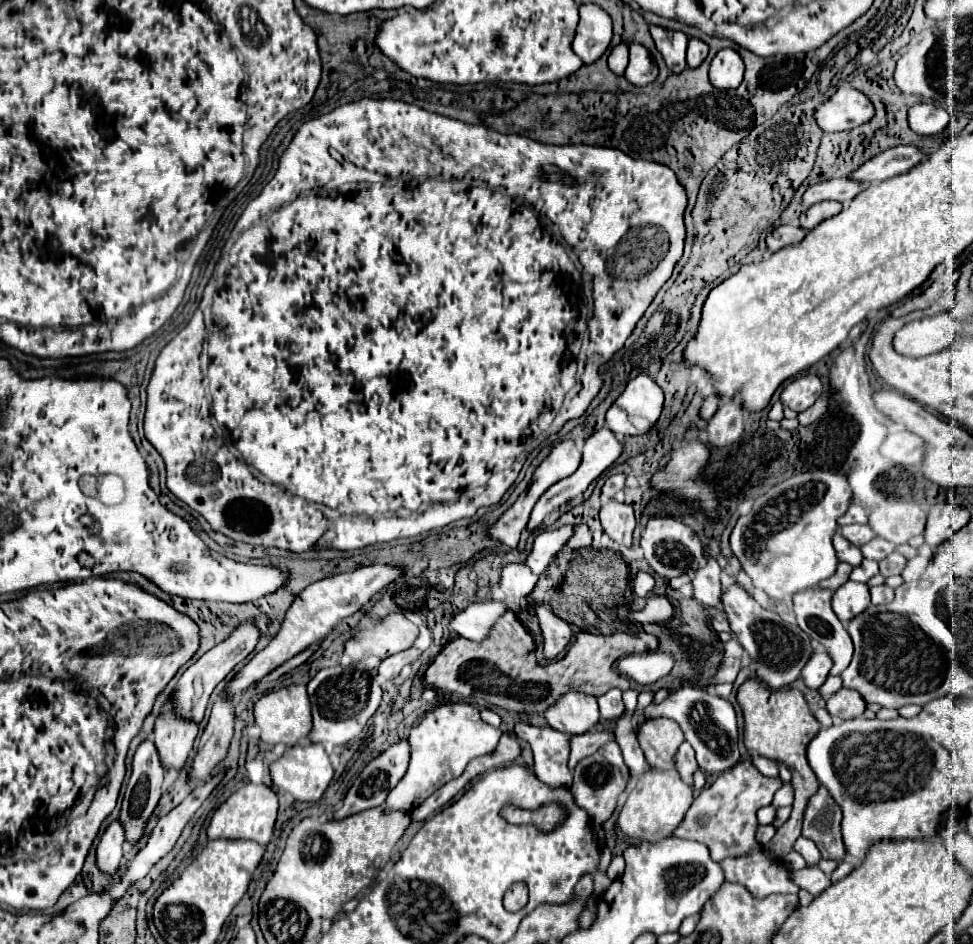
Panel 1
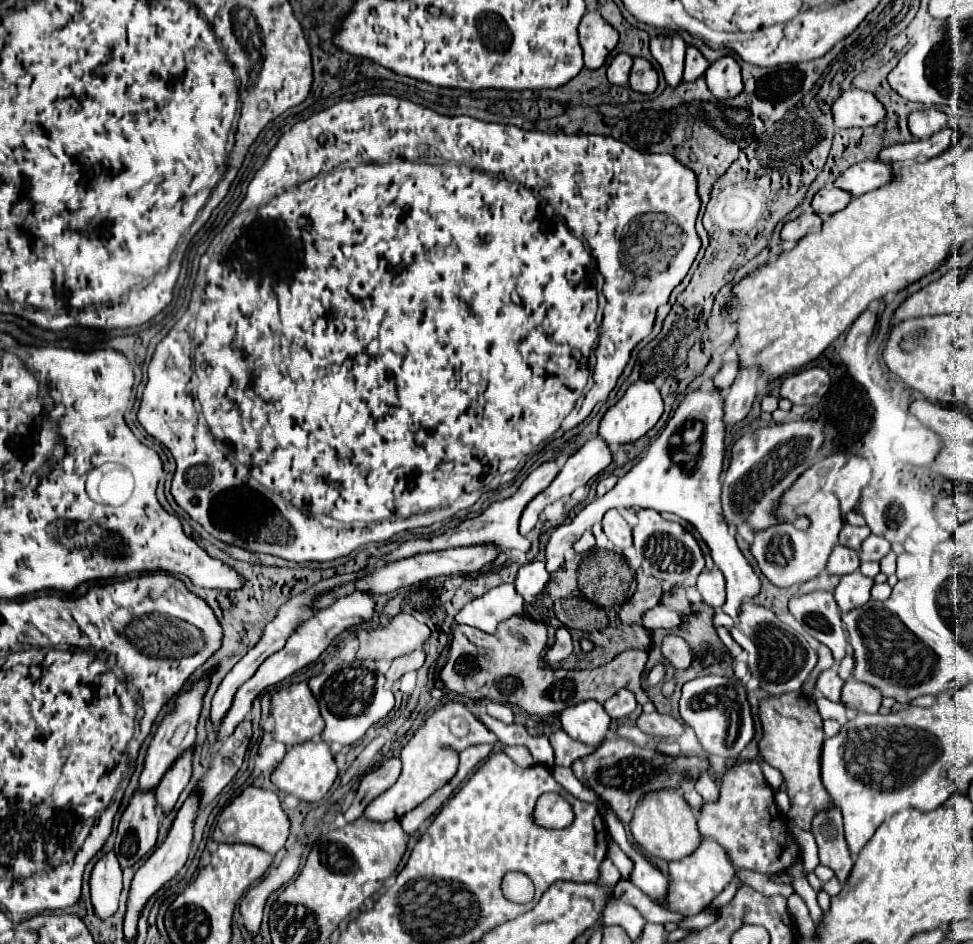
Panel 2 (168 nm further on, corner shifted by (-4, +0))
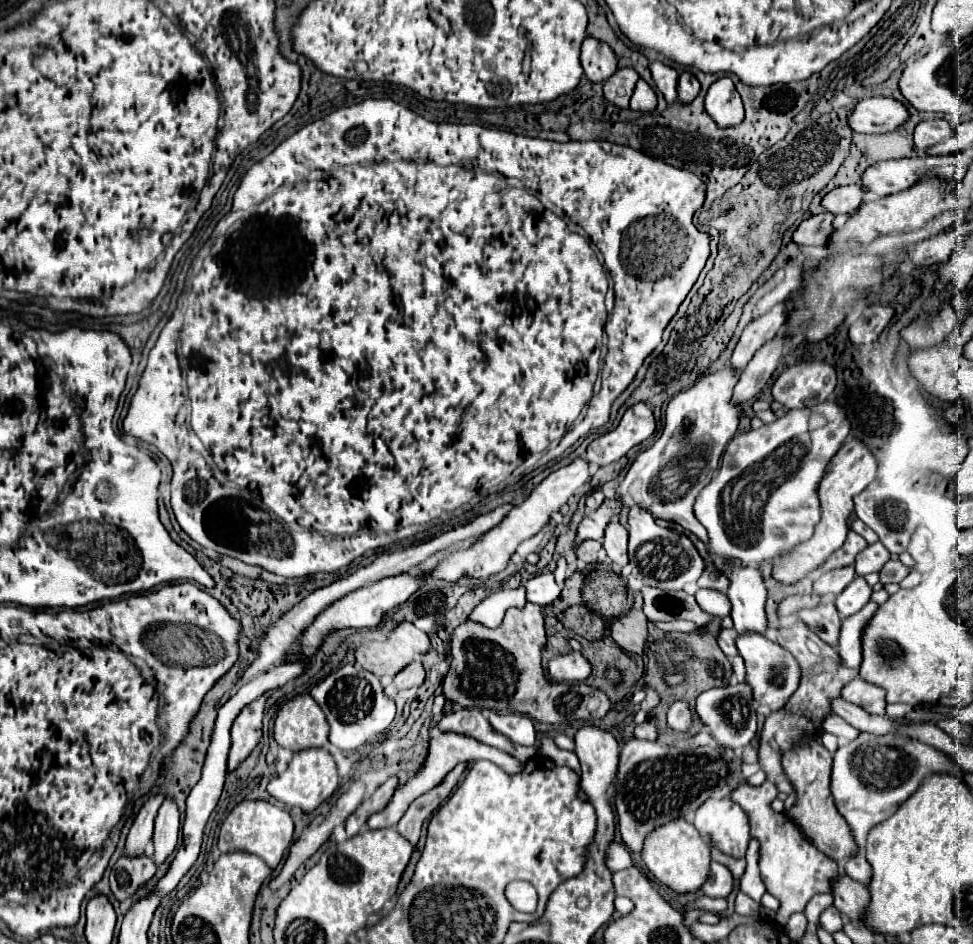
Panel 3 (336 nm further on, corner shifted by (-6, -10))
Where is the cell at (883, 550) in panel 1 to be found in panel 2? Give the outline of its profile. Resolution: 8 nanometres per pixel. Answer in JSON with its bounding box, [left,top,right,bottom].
[860,534,890,560]

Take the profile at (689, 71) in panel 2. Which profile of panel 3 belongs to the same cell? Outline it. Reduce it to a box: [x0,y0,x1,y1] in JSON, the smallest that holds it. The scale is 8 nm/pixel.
[676,72,700,104]

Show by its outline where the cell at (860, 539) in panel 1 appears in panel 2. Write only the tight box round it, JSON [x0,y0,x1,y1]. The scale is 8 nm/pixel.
[840,524,870,550]

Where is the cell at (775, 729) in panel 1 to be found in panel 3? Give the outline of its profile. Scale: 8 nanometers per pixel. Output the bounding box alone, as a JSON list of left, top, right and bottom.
[782,740,858,862]

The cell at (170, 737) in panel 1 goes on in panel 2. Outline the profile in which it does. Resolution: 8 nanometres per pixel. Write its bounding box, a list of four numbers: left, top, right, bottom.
[156,750,192,812]

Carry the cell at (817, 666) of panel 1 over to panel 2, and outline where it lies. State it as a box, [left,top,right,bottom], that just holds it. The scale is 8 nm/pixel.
[814,666,844,702]

